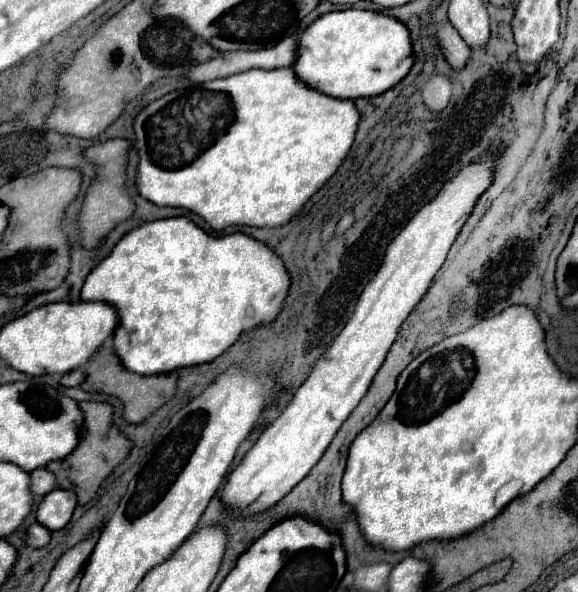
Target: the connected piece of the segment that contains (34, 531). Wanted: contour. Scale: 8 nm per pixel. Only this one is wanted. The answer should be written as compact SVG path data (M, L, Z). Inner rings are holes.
M34 523L34 525L28 527L28 531L26 531L26 535L24 535L22 539L24 539L24 545L38 549L38 547L44 547L44 545L48 543L48 539L50 539L50 531L48 531L46 527Z

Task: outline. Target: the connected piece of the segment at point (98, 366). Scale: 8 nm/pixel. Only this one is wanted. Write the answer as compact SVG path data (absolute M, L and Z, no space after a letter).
M106 339L102 343L102 347L96 351L96 355L92 357L92 361L86 367L86 379L80 385L84 391L92 391L92 393L104 393L104 395L112 395L122 403L122 417L128 423L140 423L144 421L148 415L152 415L156 409L160 409L176 391L176 381L178 381L178 371L166 373L166 375L150 375L150 377L142 377L136 373L126 371L120 361L116 359L114 351L112 351L112 341Z

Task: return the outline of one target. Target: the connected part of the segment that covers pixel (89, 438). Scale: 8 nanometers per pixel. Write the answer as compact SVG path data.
M82 401L80 411L84 415L84 427L86 427L84 439L80 439L78 447L68 457L48 463L46 469L56 475L56 487L70 489L72 493L76 493L78 503L86 505L90 499L94 499L100 483L112 473L112 469L124 461L124 457L130 451L130 441L112 423L112 407L108 403Z

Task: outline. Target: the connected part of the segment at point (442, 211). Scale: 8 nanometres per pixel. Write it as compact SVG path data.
M490 145L486 155L462 167L450 177L438 195L422 207L406 227L390 241L376 275L366 283L348 323L338 339L312 367L310 375L296 391L280 417L270 423L242 463L228 475L222 501L236 507L238 513L254 515L278 503L294 485L298 485L324 455L338 427L348 419L360 399L366 395L374 375L386 359L398 337L402 323L428 293L430 283L456 241L462 225L470 217L480 195L492 185L496 161L504 155L502 147Z

